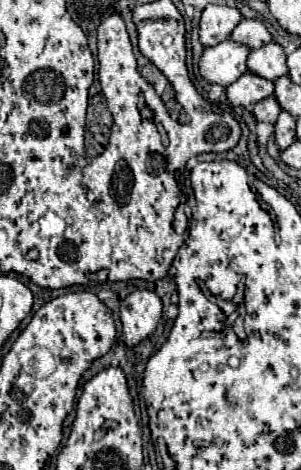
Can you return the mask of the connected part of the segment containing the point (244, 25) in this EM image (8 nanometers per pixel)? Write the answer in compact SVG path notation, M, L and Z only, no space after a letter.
M254 18L242 20L234 28L234 32L230 34L230 38L236 40L236 42L240 42L240 44L246 44L248 48L260 48L260 46L272 42L272 36L270 36L268 28L260 20L254 20Z

